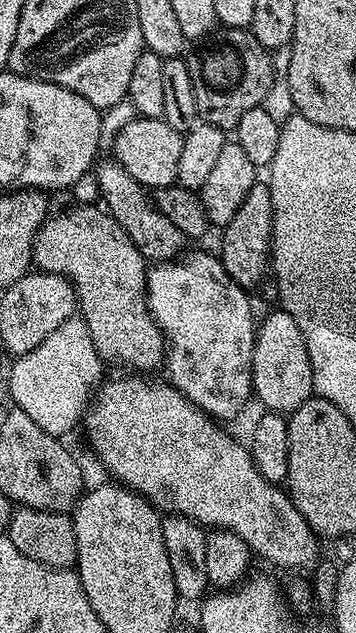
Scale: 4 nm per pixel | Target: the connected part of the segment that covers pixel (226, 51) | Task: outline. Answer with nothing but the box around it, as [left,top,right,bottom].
[186,27,273,130]

